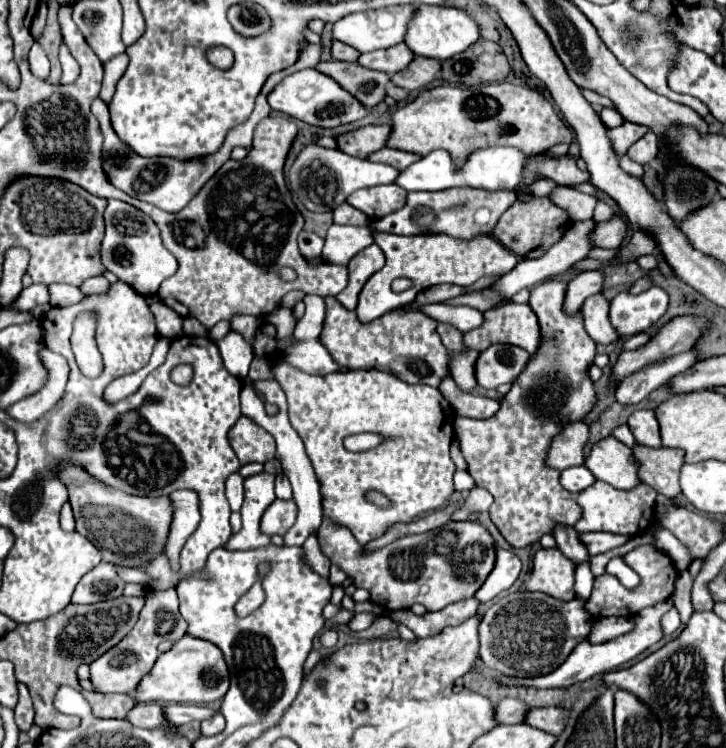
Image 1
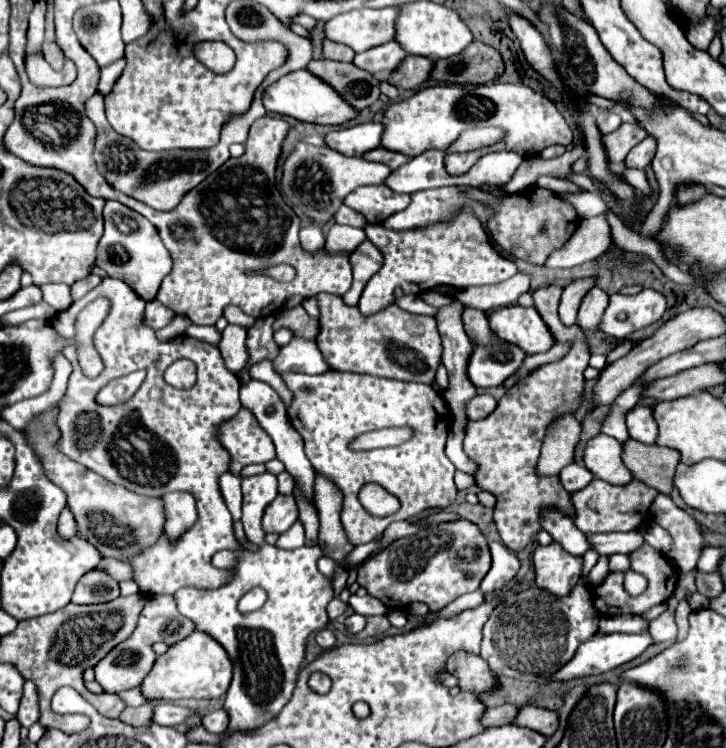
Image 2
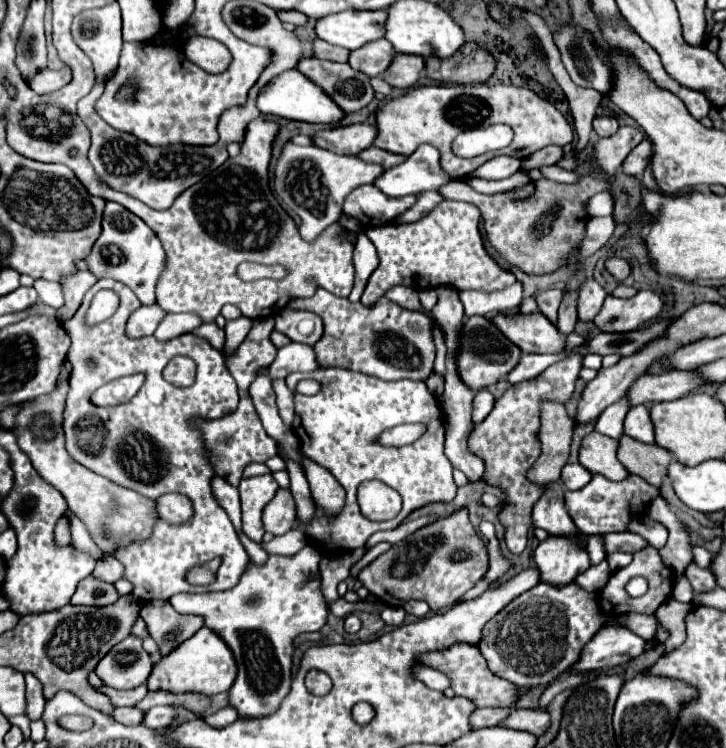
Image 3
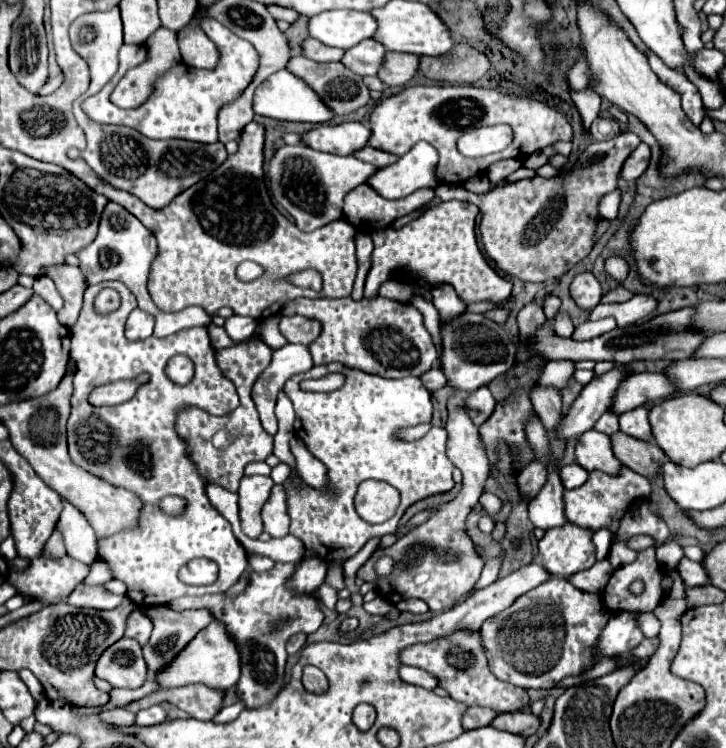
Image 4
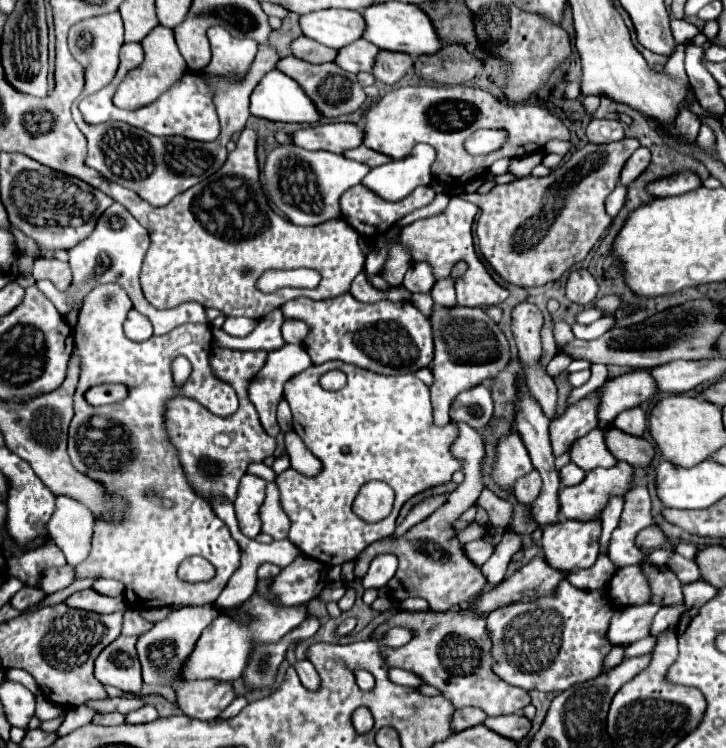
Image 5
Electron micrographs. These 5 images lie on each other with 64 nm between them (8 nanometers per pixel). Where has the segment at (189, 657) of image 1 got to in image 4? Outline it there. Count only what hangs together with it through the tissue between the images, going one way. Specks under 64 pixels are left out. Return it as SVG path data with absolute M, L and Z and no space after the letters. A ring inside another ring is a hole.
M218 622L208 624L198 636L192 638L192 642L184 648L184 652L180 652L180 656L176 656L176 660L172 660L172 664L168 664L168 668L164 668L164 672L160 672L160 676L154 676L154 680L158 682L160 688L204 684L214 690L228 690L230 686L234 686L238 682L238 678L240 678L238 648L236 648L234 640L230 638L230 634L226 632L224 624L218 624Z

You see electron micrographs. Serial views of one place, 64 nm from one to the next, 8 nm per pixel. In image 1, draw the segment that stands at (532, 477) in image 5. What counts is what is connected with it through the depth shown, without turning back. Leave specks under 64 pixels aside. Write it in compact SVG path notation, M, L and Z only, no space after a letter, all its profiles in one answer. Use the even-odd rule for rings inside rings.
M584 422L568 424L554 440L548 452L546 464L556 470L566 470L570 466L584 464L584 446L588 442L590 428Z

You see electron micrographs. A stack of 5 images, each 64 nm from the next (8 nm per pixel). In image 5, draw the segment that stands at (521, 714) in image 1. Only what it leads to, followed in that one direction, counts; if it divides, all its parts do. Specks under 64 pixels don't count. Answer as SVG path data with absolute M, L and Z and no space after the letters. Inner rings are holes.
M460 708L454 714L452 724L460 732L460 730L466 730L466 728L472 728L472 726L482 724L486 718L488 718L488 714L484 710L480 710L480 708Z

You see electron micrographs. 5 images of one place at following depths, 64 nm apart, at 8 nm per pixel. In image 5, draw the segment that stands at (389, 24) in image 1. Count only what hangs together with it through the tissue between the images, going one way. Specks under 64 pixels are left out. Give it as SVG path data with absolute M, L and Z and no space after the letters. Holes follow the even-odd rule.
M354 10L310 12L300 16L300 26L304 36L336 50L360 40L366 28L362 14Z

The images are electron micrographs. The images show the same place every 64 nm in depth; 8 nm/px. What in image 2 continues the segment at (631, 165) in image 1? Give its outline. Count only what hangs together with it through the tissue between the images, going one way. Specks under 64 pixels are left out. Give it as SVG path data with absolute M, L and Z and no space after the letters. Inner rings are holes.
M625 167L623 174L626 180L632 184L636 190L638 190L638 192L642 192L644 196L648 196L648 194L652 192L652 190L650 190L650 186L648 186L646 173L644 170L630 169Z

